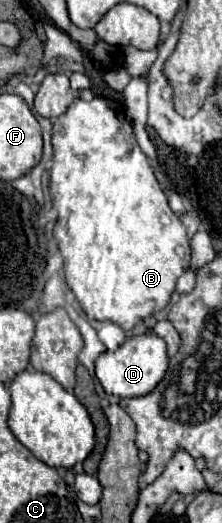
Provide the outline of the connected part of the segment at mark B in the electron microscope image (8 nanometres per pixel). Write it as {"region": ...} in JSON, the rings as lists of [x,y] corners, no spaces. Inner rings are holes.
{"region":[[[99,96],[89,102],[75,98],[67,112],[53,122],[53,150],[51,196],[63,216],[63,222],[55,226],[55,238],[65,262],[67,284],[89,318],[111,320],[123,330],[133,330],[137,322],[169,304],[177,278],[189,268],[191,252],[185,226],[169,208],[119,102]]]}

